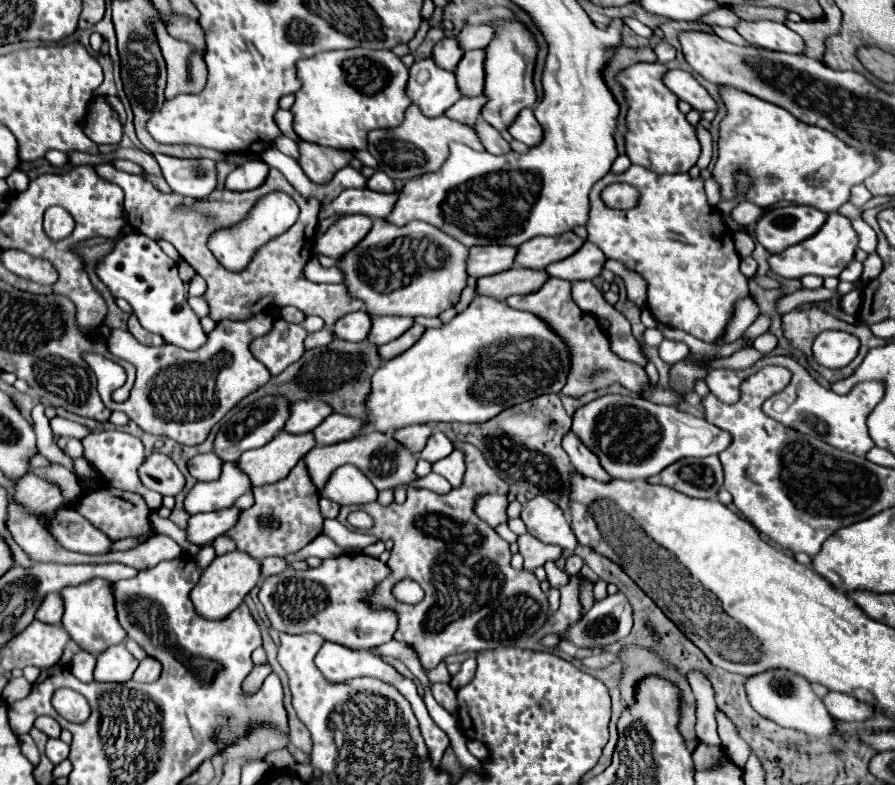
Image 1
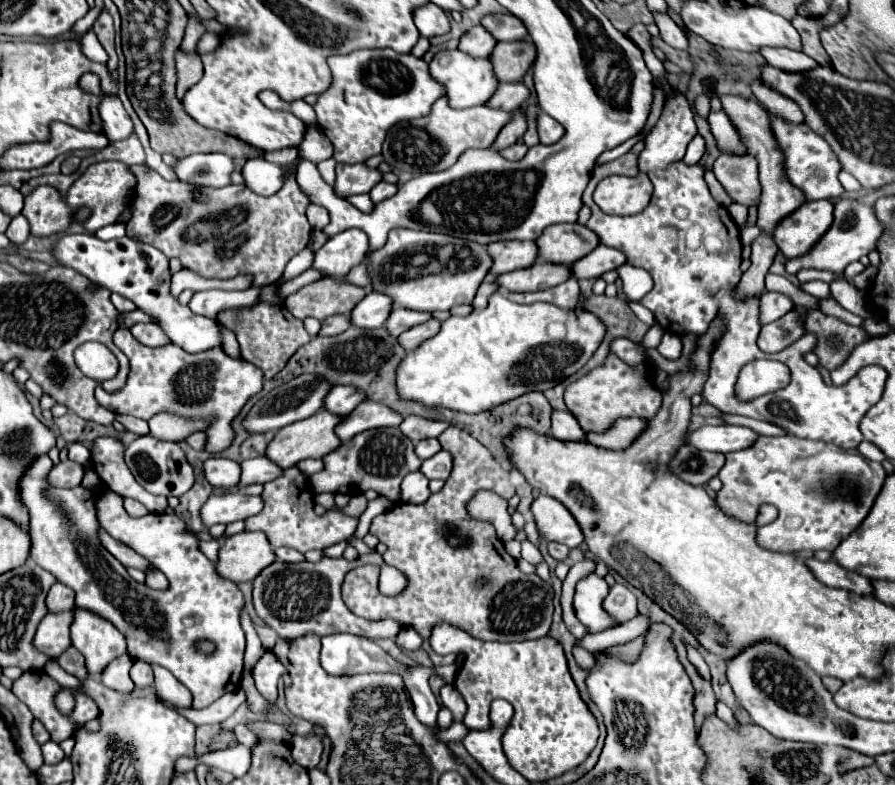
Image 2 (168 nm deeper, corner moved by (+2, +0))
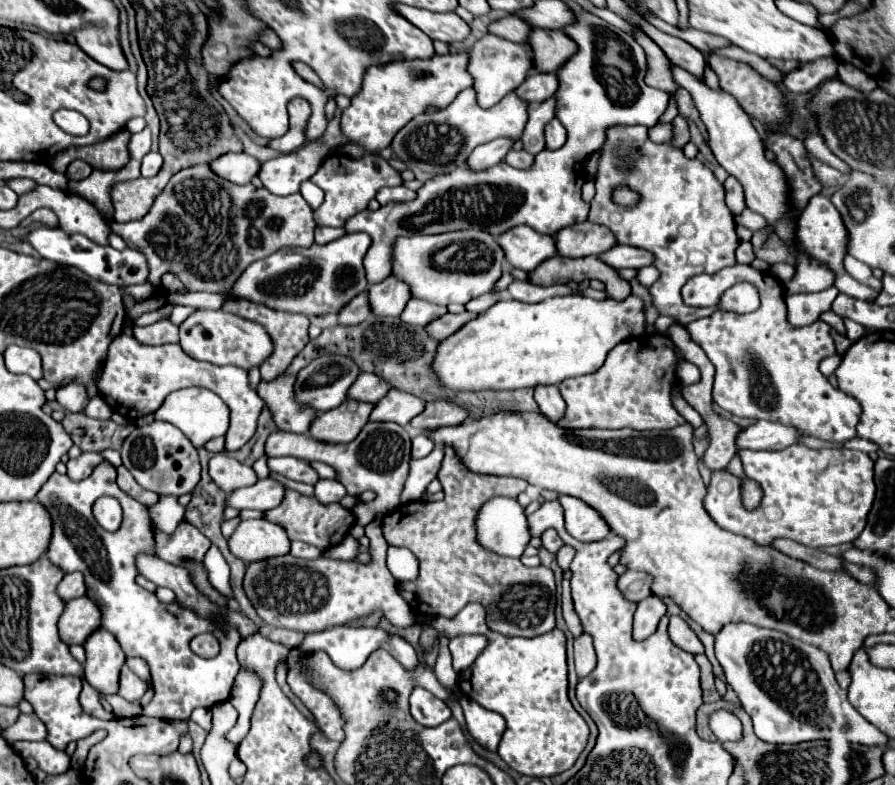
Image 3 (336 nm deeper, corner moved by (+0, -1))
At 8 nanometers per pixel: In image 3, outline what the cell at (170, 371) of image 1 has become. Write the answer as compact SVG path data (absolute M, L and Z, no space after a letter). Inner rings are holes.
M120 334L114 338L108 360L104 364L98 390L102 398L110 404L112 410L120 412L128 420L136 420L148 414L154 414L166 396L174 390L182 390L188 386L200 386L214 390L230 408L230 428L226 432L226 450L240 450L254 434L256 420L264 408L264 400L250 386L248 372L238 366L216 366L210 362L198 362L184 354L180 344L162 344L162 346L146 346L140 344L134 336ZM170 356L170 366L166 366L166 358ZM168 368L168 370L166 370Z

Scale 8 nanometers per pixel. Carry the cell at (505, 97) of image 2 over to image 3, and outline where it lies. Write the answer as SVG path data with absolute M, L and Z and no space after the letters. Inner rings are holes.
M528 74L526 80L516 88L516 96L520 96L526 104L538 104L554 96L558 88L554 74Z

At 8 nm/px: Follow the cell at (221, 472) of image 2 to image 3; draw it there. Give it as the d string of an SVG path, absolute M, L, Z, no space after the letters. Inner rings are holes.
M226 454L212 456L208 462L208 470L210 470L210 478L226 494L230 494L232 490L244 488L244 486L252 486L258 480L250 466L234 460L234 458L228 458Z

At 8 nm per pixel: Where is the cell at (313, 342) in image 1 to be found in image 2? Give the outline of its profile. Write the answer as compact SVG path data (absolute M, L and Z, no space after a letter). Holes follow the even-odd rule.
M332 315L326 321L322 321L322 329L320 335L338 335L342 331L346 331L352 325L348 315Z

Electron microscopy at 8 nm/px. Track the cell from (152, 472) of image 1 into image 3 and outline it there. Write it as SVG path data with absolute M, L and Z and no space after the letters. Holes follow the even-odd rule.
M152 422L134 432L122 444L122 464L132 472L136 482L146 490L168 496L190 494L200 480L198 452L192 442L170 422Z

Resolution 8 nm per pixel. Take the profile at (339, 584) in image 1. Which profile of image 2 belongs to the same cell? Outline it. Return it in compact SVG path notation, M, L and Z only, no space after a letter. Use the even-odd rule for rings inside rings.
M378 551L360 555L356 561L346 561L342 559L332 559L324 557L320 563L282 563L274 561L262 573L254 579L254 605L256 613L266 625L270 625L282 639L298 639L306 633L314 635L334 635L334 633L352 633L368 639L396 639L398 631L402 625L398 621L370 621L370 619L360 619L358 615L350 613L348 607L344 605L340 597L340 587L344 581L344 575L360 565L366 563L376 563L382 565L382 555Z

